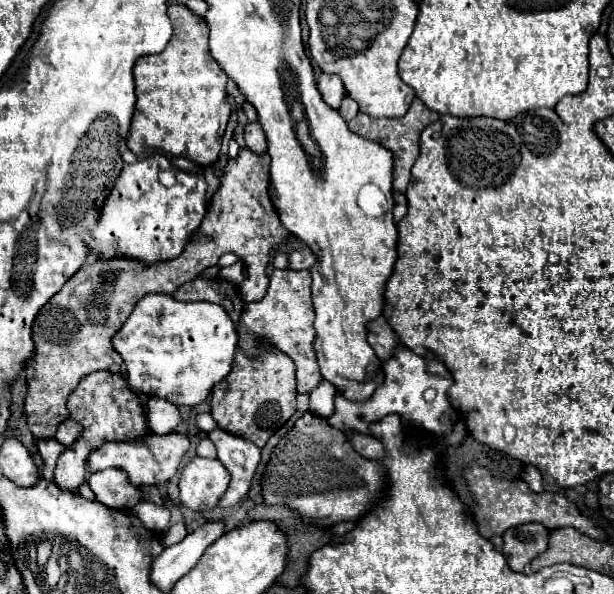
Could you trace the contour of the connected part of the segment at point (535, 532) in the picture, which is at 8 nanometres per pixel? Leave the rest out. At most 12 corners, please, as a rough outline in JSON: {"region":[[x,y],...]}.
{"region":[[524,523],[504,533],[502,553],[522,571],[548,547],[548,529]]}

